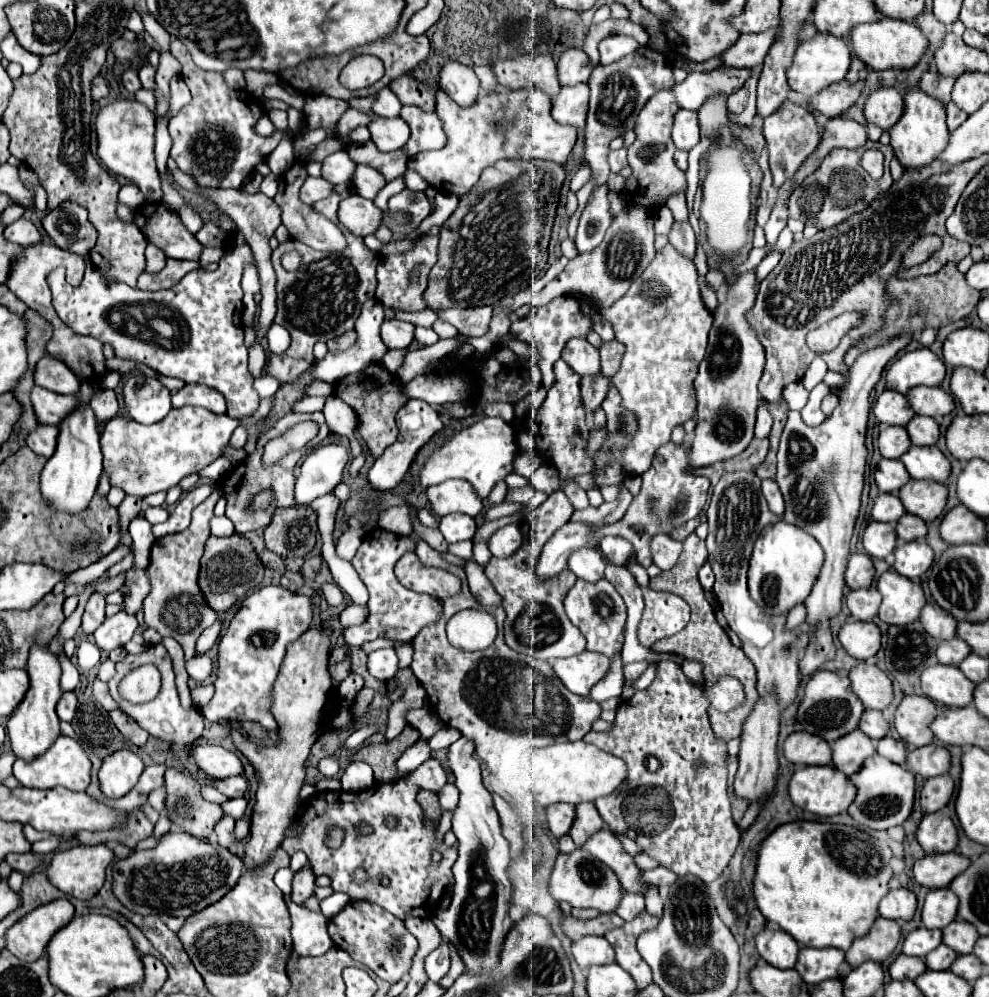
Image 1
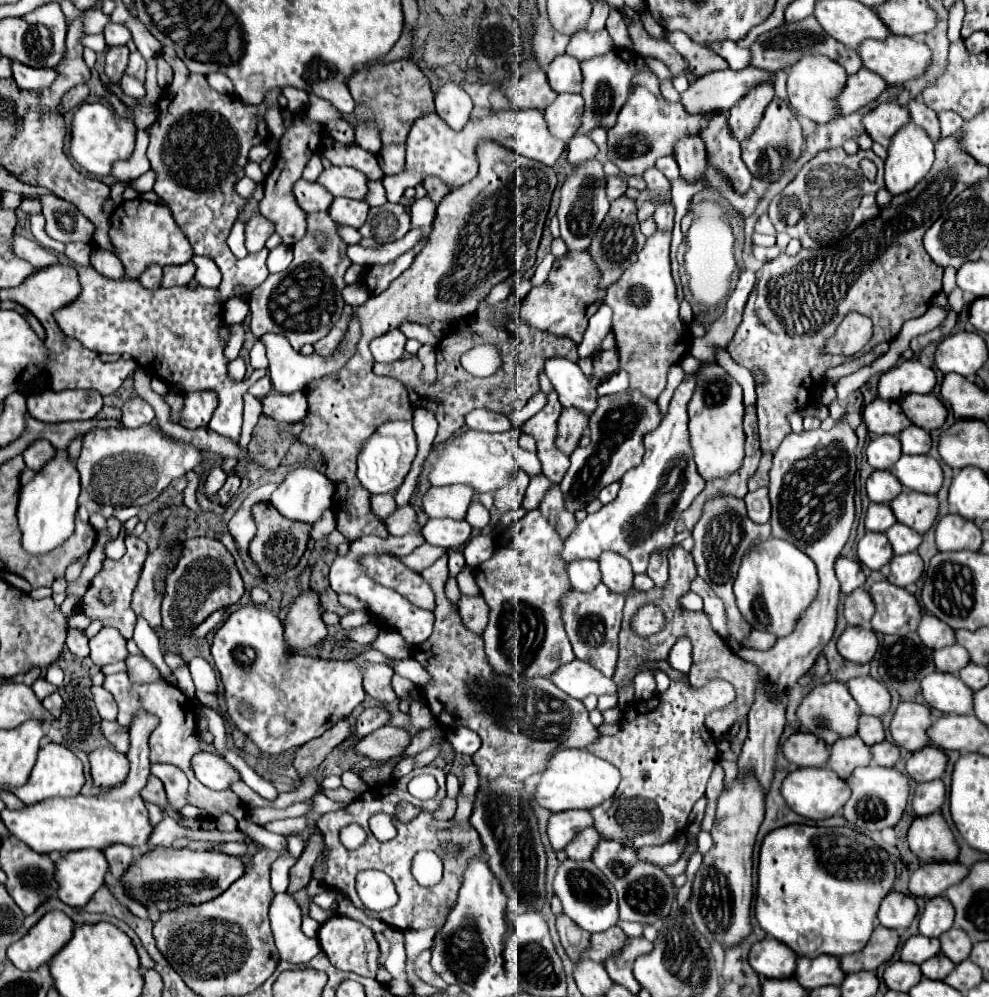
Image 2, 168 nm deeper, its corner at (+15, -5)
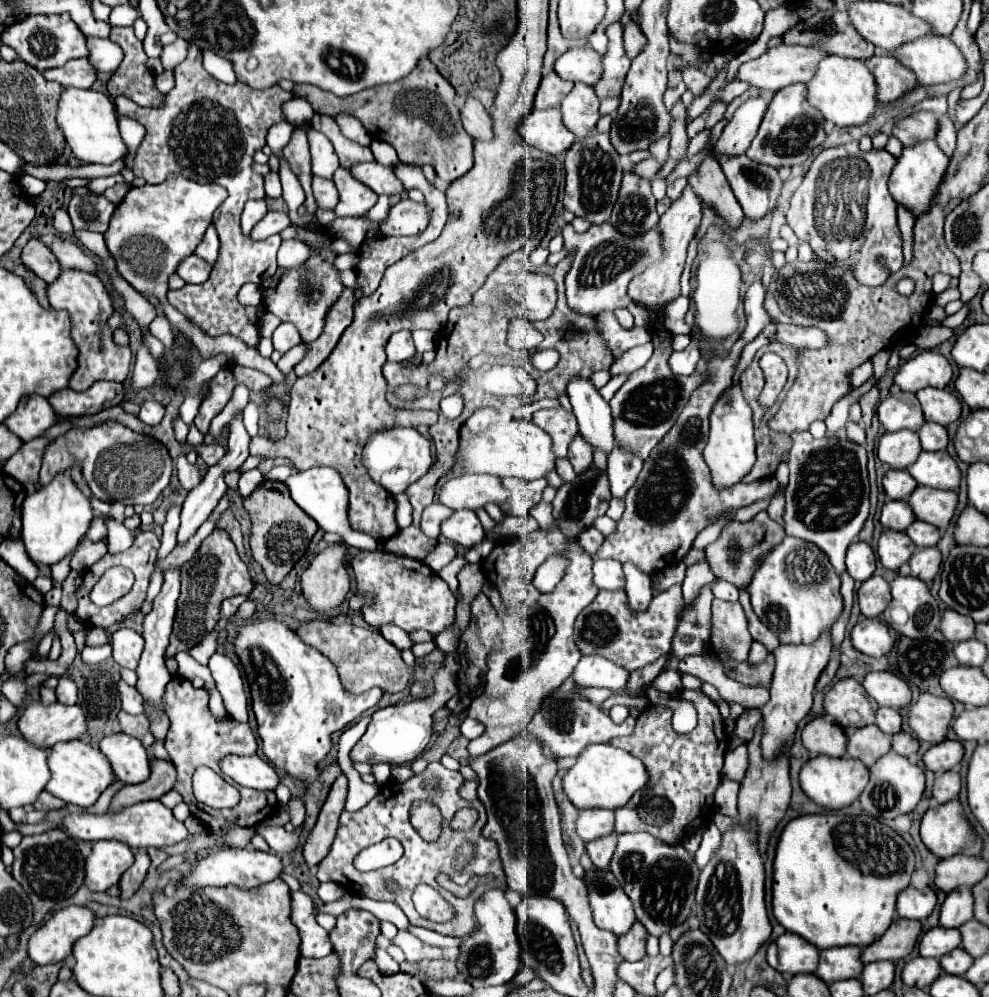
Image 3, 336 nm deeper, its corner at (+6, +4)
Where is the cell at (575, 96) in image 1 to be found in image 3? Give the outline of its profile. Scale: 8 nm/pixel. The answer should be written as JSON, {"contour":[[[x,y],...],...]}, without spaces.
{"contour":[[[577,82],[561,102],[565,126],[579,138],[591,134],[599,120],[599,98],[593,86]]]}

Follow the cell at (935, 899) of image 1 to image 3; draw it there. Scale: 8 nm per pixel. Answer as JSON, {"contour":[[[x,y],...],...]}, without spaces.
{"contour":[[[961,886],[953,890],[939,912],[939,924],[943,928],[959,928],[973,918],[973,894],[971,888]]]}

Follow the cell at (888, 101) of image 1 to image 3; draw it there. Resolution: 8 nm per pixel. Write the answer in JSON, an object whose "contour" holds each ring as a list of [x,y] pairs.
{"contour":[[[917,112],[895,120],[893,136],[897,136],[903,146],[915,146],[923,140],[935,140],[939,132],[939,120],[935,114]]]}

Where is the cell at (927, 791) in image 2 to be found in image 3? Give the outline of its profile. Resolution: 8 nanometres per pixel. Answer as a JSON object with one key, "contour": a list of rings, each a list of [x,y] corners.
{"contour":[[[955,770],[937,774],[935,786],[933,786],[933,798],[939,804],[945,804],[945,802],[957,798],[959,792],[961,792],[961,778],[959,778],[959,774]]]}

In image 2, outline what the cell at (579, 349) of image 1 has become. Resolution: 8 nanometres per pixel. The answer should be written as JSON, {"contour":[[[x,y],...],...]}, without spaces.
{"contour":[[[554,355],[546,361],[544,371],[552,387],[558,391],[560,403],[564,407],[576,407],[586,415],[596,409],[596,385],[582,373],[582,369],[574,361],[562,355]]]}

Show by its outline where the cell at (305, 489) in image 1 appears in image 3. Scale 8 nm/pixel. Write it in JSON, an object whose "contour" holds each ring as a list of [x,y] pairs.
{"contour":[[[311,468],[311,470],[305,470],[305,472],[295,472],[295,474],[291,474],[285,480],[285,484],[289,486],[291,498],[297,502],[297,506],[301,510],[305,510],[319,524],[321,530],[339,534],[346,544],[359,550],[382,550],[383,545],[379,542],[377,545],[377,540],[372,536],[353,531],[351,526],[349,526],[349,522],[347,522],[349,494],[347,494],[347,488],[345,488],[345,484],[343,484],[343,480],[341,480],[337,470],[333,470],[333,468]]]}

